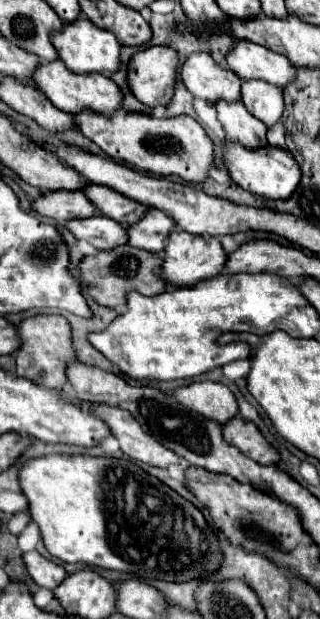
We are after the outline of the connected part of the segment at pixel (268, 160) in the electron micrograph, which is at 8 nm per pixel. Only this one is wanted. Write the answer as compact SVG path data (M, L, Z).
M223 141L223 163L239 187L267 199L287 199L287 195L291 195L291 191L295 191L299 185L299 165L295 163L293 155L281 147L265 145L257 149L245 149L237 141Z

